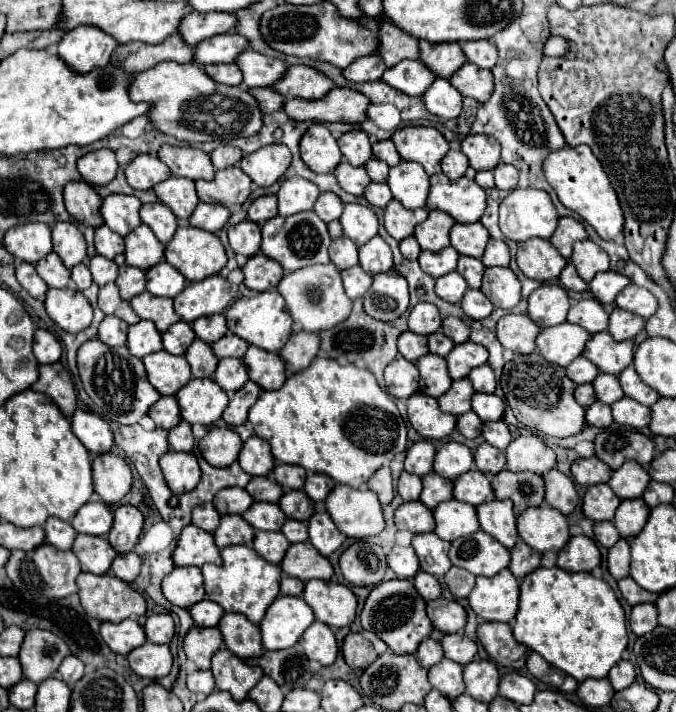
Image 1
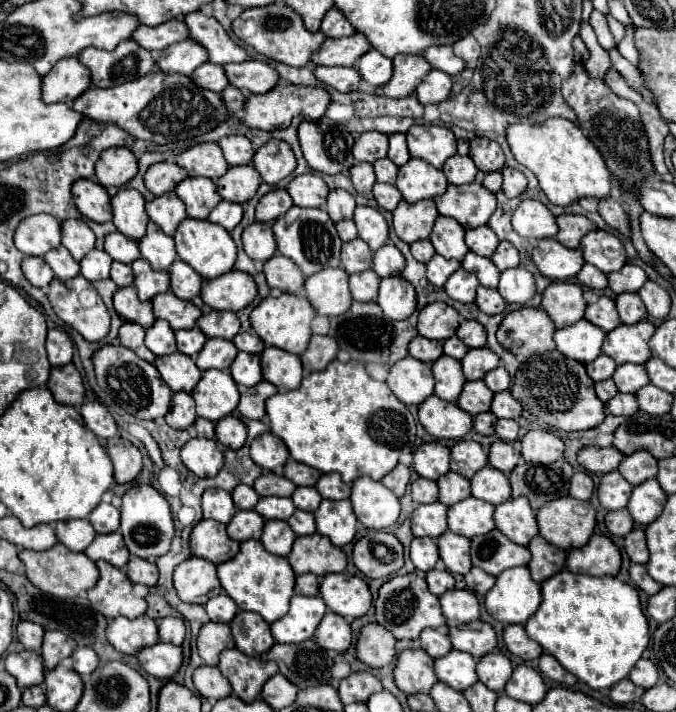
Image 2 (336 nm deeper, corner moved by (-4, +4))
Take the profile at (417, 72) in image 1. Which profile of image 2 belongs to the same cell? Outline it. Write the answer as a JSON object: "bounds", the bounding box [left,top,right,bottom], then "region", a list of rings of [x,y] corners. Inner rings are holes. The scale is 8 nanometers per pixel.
{"bounds":[356,50,390,86],"region":[[[368,50],[364,56],[360,56],[356,70],[368,86],[382,86],[382,82],[390,78],[390,66],[390,58],[382,58],[382,54],[378,54],[376,50]]]}

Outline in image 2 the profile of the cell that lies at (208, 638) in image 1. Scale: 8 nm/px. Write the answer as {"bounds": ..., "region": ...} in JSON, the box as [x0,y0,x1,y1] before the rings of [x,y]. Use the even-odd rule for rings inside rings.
{"bounds":[198,622,234,666],"region":[[[220,622],[204,624],[198,634],[198,652],[202,662],[208,666],[218,666],[218,656],[226,648],[234,648],[230,626]]]}

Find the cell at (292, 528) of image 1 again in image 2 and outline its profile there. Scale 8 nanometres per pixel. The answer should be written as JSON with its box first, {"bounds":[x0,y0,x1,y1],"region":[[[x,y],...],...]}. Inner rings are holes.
{"bounds":[288,510,316,536],"region":[[[296,510],[292,514],[292,518],[288,520],[290,528],[298,534],[298,536],[304,536],[304,534],[314,534],[316,532],[316,522],[314,522],[314,514],[312,512],[304,512],[304,510]]]}

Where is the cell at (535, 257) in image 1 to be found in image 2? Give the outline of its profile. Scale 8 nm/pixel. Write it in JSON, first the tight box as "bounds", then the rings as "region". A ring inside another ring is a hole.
{"bounds":[532,238,584,280],"region":[[[554,238],[538,240],[532,260],[538,272],[550,280],[564,280],[558,276],[576,276],[584,266],[580,250],[570,250]]]}

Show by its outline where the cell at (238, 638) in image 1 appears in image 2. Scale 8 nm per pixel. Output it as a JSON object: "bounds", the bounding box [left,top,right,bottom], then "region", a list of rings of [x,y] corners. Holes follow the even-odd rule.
{"bounds":[230,612,274,656],"region":[[[238,612],[230,628],[236,648],[248,656],[260,656],[274,646],[270,624],[256,612]]]}

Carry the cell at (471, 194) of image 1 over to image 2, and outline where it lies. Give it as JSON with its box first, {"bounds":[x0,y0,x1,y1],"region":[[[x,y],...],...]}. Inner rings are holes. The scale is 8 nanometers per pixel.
{"bounds":[434,182,496,230],"region":[[[476,182],[466,186],[450,184],[442,196],[434,198],[434,202],[442,216],[454,218],[466,230],[488,224],[496,210],[496,196]]]}

